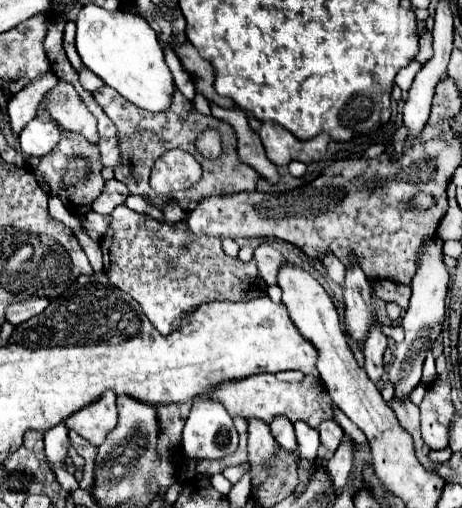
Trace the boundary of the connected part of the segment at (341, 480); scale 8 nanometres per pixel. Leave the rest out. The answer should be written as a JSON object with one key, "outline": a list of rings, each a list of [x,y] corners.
{"outline":[[[343,441],[339,445],[339,449],[335,451],[333,459],[327,461],[327,465],[325,465],[325,473],[327,473],[327,477],[329,477],[329,481],[331,481],[331,485],[335,489],[345,487],[347,477],[351,473],[351,465],[353,465],[353,449],[351,449],[351,443]]]}

